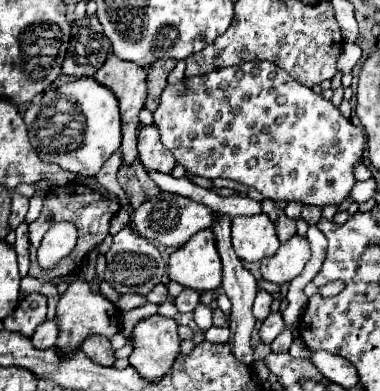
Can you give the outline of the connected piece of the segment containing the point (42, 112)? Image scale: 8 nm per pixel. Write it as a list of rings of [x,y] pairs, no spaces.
[[[82,76],[54,90],[46,90],[44,94],[38,94],[32,100],[32,104],[28,104],[24,112],[24,122],[28,126],[28,136],[30,136],[34,150],[44,162],[54,162],[62,170],[68,170],[80,176],[96,176],[100,166],[120,148],[120,142],[122,142],[118,100],[116,96],[112,96],[110,88],[104,88],[104,84],[98,84],[94,78]]]

